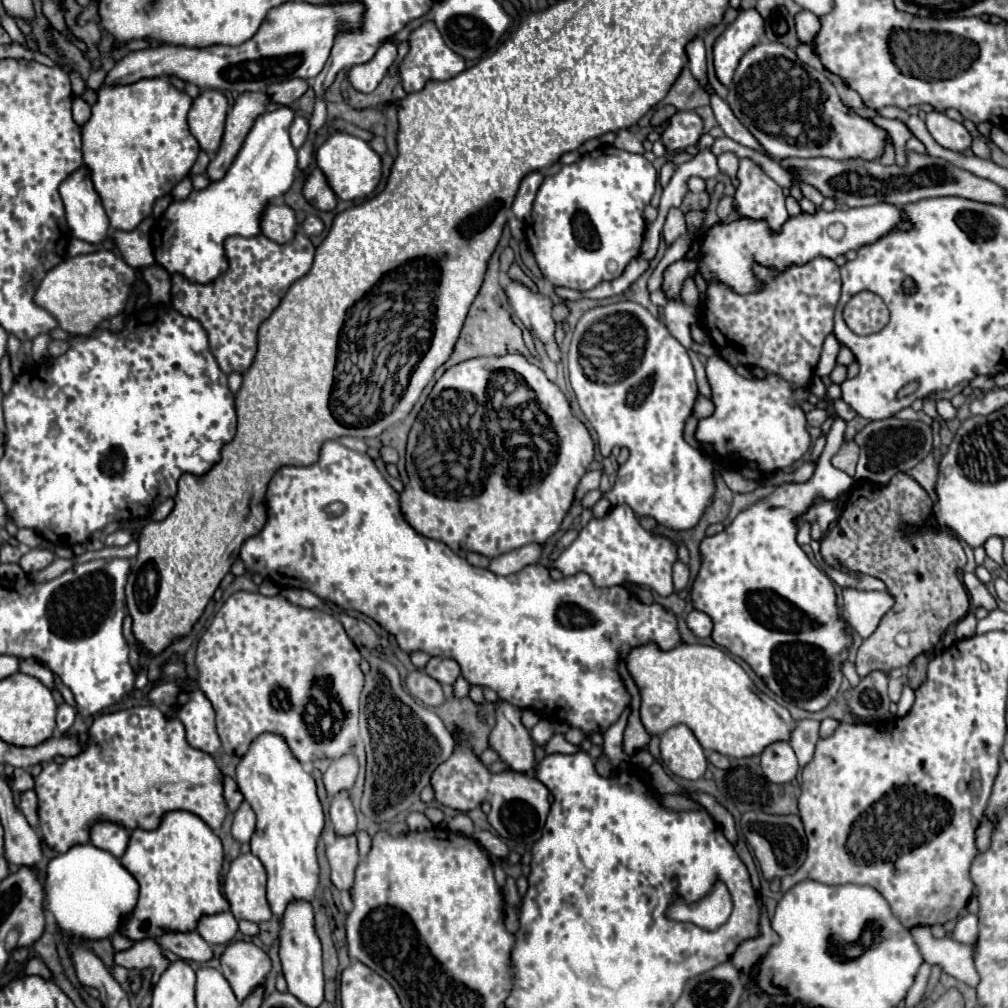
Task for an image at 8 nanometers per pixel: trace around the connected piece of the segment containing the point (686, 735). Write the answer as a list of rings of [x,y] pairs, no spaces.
[[[686,724],[672,726],[660,736],[662,762],[680,778],[698,780],[708,768],[706,754]]]

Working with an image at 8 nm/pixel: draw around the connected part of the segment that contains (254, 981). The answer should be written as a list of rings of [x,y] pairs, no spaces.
[[[230,942],[220,956],[220,972],[242,1002],[258,984],[266,982],[272,968],[268,954],[254,942]]]

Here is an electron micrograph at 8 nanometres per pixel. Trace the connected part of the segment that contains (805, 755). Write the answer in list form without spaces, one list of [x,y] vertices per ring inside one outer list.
[[[798,720],[796,722],[796,728],[792,730],[792,736],[790,736],[790,746],[794,748],[800,766],[806,766],[812,760],[816,742],[820,738],[818,730],[820,730],[820,722],[816,722],[816,720]]]

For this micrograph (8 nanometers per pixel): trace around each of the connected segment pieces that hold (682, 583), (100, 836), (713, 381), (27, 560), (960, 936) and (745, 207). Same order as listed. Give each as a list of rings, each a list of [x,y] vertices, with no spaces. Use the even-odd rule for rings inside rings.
[[[676,560],[672,568],[674,568],[674,588],[676,588],[676,592],[678,592],[678,590],[684,590],[684,588],[688,586],[688,578],[690,578],[688,566],[686,566],[684,562]]]
[[[112,822],[94,824],[92,832],[90,832],[90,842],[96,848],[106,850],[116,858],[120,858],[124,854],[126,846],[128,846],[128,838],[130,838],[130,832],[118,824],[112,824]]]
[[[720,356],[708,358],[706,376],[712,386],[712,402],[716,412],[698,422],[696,438],[716,448],[720,464],[734,468],[744,462],[758,462],[760,472],[774,474],[776,470],[790,468],[810,450],[806,416],[798,406],[808,398],[808,390],[794,390],[778,376],[748,380]]]
[[[32,548],[30,552],[26,552],[22,558],[20,558],[20,566],[26,574],[30,572],[38,572],[42,568],[46,568],[50,562],[54,560],[54,552],[50,550],[44,550],[44,548]]]
[[[966,914],[964,918],[960,918],[952,932],[952,938],[962,944],[974,944],[978,938],[978,918],[974,914]]]
[[[748,158],[740,160],[732,208],[738,212],[738,218],[764,220],[772,232],[780,232],[790,218],[782,188]]]

